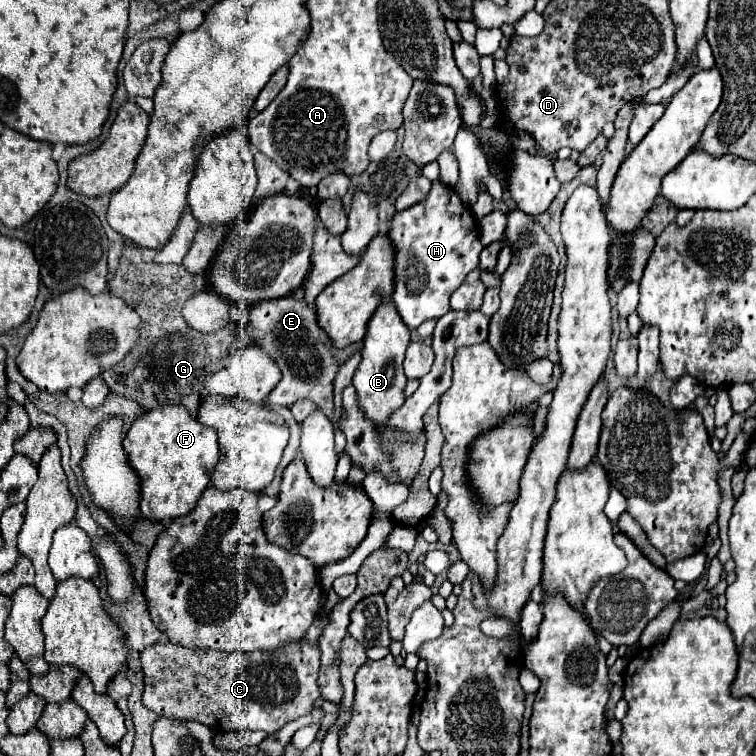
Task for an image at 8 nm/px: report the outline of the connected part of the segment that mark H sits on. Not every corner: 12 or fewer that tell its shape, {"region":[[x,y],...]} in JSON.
{"region":[[450,186],[394,214],[392,300],[418,328],[478,266],[478,222]]}

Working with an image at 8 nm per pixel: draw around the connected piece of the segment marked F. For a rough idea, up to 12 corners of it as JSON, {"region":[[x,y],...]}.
{"region":[[184,406],[136,418],[122,442],[140,514],[194,510],[220,460]]}

